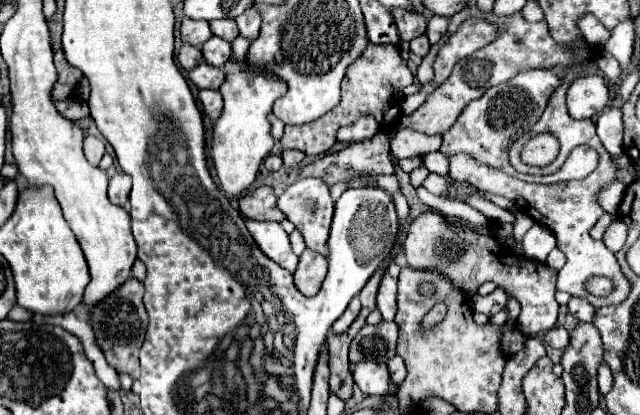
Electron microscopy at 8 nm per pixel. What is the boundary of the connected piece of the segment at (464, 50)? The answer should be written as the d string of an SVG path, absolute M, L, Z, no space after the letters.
M482 18L464 20L464 24L460 24L460 28L438 50L432 81L423 85L420 92L404 98L402 114L416 111L425 102L428 94L431 94L436 86L440 86L450 76L454 64L460 58L466 58L468 54L488 46L492 40L496 40L496 24L488 24L488 20L482 20Z

